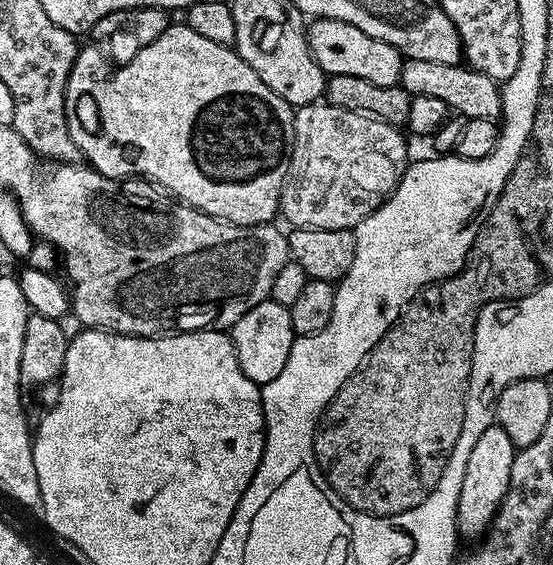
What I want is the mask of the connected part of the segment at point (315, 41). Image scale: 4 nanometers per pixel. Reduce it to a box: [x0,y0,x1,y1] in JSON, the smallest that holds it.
[306,19,406,86]

